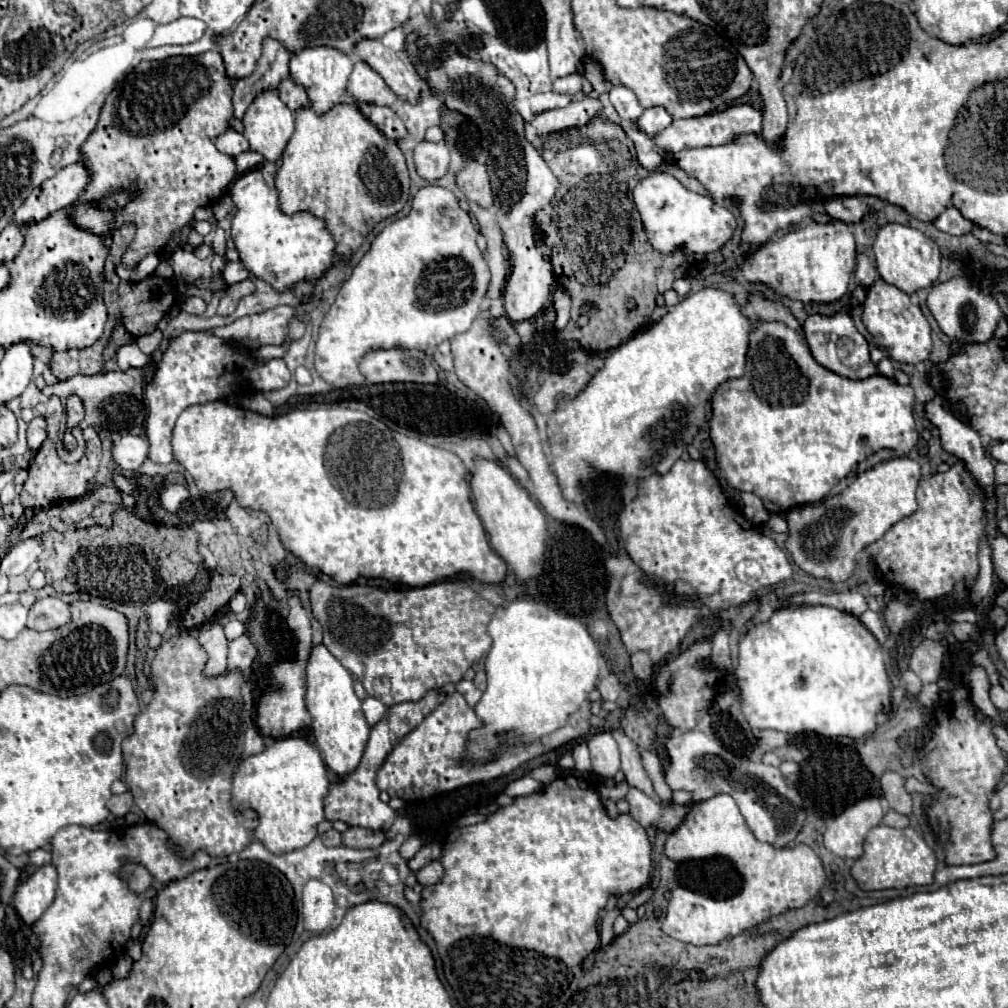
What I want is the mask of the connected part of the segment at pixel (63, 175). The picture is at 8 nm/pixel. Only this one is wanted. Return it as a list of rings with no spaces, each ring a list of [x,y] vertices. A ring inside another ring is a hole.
[[[84,163],[64,167],[30,193],[30,197],[16,209],[14,223],[32,225],[46,219],[54,211],[68,207],[84,191],[88,179],[90,171],[84,167]]]

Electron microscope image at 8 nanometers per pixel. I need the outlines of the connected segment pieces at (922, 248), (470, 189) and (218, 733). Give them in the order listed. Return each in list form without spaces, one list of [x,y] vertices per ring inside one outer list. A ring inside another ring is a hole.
[[[898,223],[884,225],[878,231],[872,249],[874,249],[876,269],[878,269],[880,277],[886,283],[896,285],[898,289],[902,289],[908,295],[912,295],[918,289],[930,287],[938,279],[940,249],[938,249],[938,245],[930,237],[926,237],[924,233],[920,233],[920,231],[912,229],[912,227],[898,225]]]
[[[468,161],[468,165],[456,177],[458,187],[466,195],[468,201],[478,203],[480,207],[492,207],[492,191],[486,167],[478,161]]]
[[[180,633],[178,639],[168,639],[156,649],[156,657],[152,661],[152,681],[156,685],[152,703],[138,713],[134,733],[122,741],[126,763],[124,781],[146,819],[164,829],[170,839],[182,847],[186,857],[198,849],[206,851],[210,857],[226,857],[242,851],[252,841],[252,831],[258,823],[254,811],[246,811],[242,815],[232,811],[232,775],[236,773],[240,761],[244,761],[248,755],[260,753],[266,743],[254,723],[256,685],[252,675],[230,671],[226,675],[208,679],[202,675],[204,663],[204,649],[190,633]]]

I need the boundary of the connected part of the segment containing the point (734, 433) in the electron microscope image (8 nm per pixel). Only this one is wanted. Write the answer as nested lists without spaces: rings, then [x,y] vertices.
[[[756,291],[750,293],[746,305],[742,305],[742,311],[746,311],[746,317],[754,323],[754,329],[750,331],[750,341],[748,341],[748,357],[746,357],[746,373],[740,379],[730,379],[726,383],[722,383],[714,395],[712,395],[712,421],[710,421],[710,439],[714,443],[716,449],[716,461],[720,467],[720,473],[724,475],[724,479],[730,483],[730,487],[738,489],[738,491],[748,491],[754,493],[756,497],[762,499],[764,507],[770,513],[784,513],[788,509],[794,509],[798,505],[806,505],[806,503],[816,503],[820,499],[824,499],[830,489],[844,479],[860,461],[864,461],[866,457],[870,457],[872,453],[880,451],[880,449],[896,449],[898,453],[906,455],[910,449],[916,447],[920,435],[916,433],[916,423],[912,417],[914,405],[916,405],[916,397],[912,387],[908,385],[898,385],[894,379],[882,377],[882,375],[874,375],[872,379],[864,379],[864,381],[852,381],[852,379],[844,379],[832,371],[828,371],[826,367],[818,365],[816,359],[812,357],[804,331],[800,327],[800,323],[796,321],[796,317],[790,313],[790,309],[782,303],[782,301],[774,301],[768,299],[764,293]]]

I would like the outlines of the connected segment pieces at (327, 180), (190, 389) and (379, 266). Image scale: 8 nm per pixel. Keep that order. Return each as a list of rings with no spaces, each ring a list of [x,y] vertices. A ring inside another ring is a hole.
[[[336,105],[322,117],[316,117],[312,107],[296,111],[296,131],[286,145],[282,155],[278,173],[276,173],[276,191],[278,191],[278,207],[286,215],[294,215],[306,211],[326,223],[332,239],[336,241],[336,259],[350,259],[358,247],[364,243],[366,235],[384,221],[386,217],[396,215],[408,201],[410,177],[406,169],[406,161],[396,143],[388,143],[360,111],[352,105]]]
[[[184,331],[176,339],[170,341],[162,359],[156,363],[156,371],[152,379],[144,387],[148,419],[146,419],[146,435],[150,439],[148,457],[154,463],[168,465],[174,461],[172,453],[172,429],[178,415],[198,403],[208,403],[222,399],[234,391],[238,385],[248,385],[254,391],[266,393],[276,391],[288,385],[290,371],[284,359],[260,361],[250,355],[246,349],[238,349],[232,343],[212,335],[210,331]]]
[[[428,185],[424,189],[420,189],[414,197],[414,205],[412,205],[412,211],[404,217],[404,219],[398,219],[394,221],[390,227],[384,227],[382,233],[376,235],[376,239],[372,241],[372,247],[370,251],[360,259],[360,263],[356,265],[352,277],[342,285],[342,289],[338,291],[338,297],[336,301],[332,303],[332,307],[328,309],[326,317],[322,319],[322,325],[320,325],[320,331],[318,331],[318,339],[316,339],[316,357],[314,357],[314,367],[318,371],[318,375],[330,383],[334,389],[340,389],[340,387],[348,387],[348,385],[362,385],[364,383],[364,375],[360,373],[358,365],[360,365],[360,359],[372,351],[372,349],[418,349],[426,355],[432,355],[436,351],[436,347],[444,341],[444,339],[452,339],[454,335],[458,333],[464,333],[468,331],[468,327],[472,325],[474,317],[478,315],[480,311],[480,303],[488,291],[488,281],[490,281],[490,273],[488,273],[488,265],[476,245],[476,227],[470,219],[470,215],[466,211],[462,211],[458,207],[458,201],[456,197],[452,195],[452,191],[444,189],[444,187],[436,187],[436,185]]]

